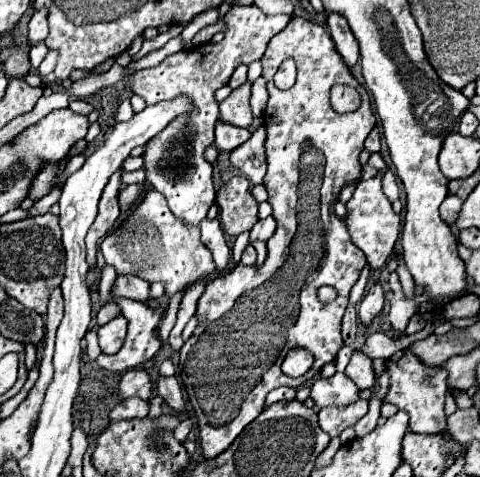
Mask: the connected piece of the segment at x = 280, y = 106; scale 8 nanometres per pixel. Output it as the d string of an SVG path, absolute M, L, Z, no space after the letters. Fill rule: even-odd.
M292 17L284 31L274 35L268 43L268 49L262 57L264 77L268 81L268 105L264 111L264 123L268 129L266 137L266 157L268 157L268 173L264 177L264 185L268 189L268 203L272 205L278 227L276 233L268 239L268 257L264 265L258 269L256 265L236 265L234 271L226 275L218 275L214 281L206 283L202 297L198 299L198 317L200 323L194 335L180 349L180 375L184 387L190 395L190 403L198 417L200 443L204 457L216 459L222 451L226 451L232 441L244 431L244 427L258 417L264 407L264 399L268 391L278 385L300 387L320 373L324 363L334 361L338 349L342 347L340 321L344 309L348 305L348 295L354 283L360 277L360 271L366 265L366 255L354 247L344 223L334 215L332 207L340 195L340 189L348 183L360 181L358 155L364 149L364 139L376 125L376 117L370 109L370 97L366 89L354 79L342 57L338 55L334 41L328 31L304 17ZM294 59L298 75L296 83L280 91L274 85L274 75L282 61ZM332 85L350 85L362 97L362 103L352 113L336 113L330 105L330 89ZM322 285L332 285L338 291L338 297L332 303L320 303L316 297L316 289ZM290 349L308 349L314 355L314 363L308 373L302 377L288 377L282 373L280 365Z

